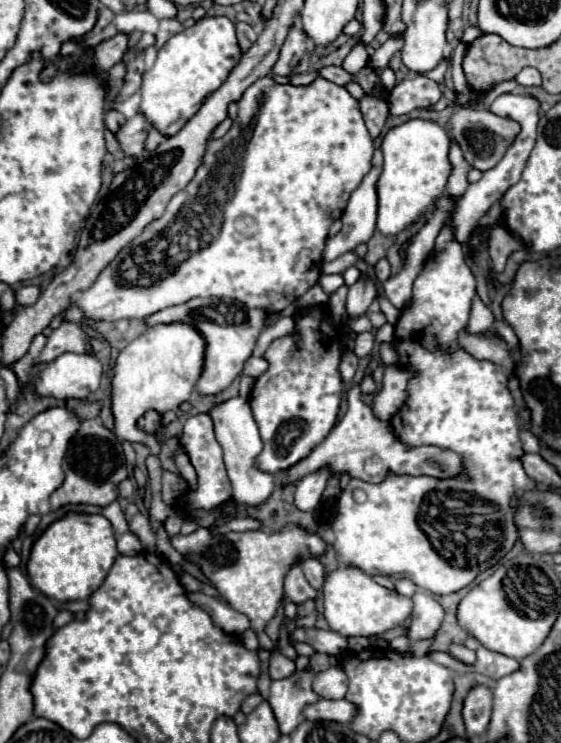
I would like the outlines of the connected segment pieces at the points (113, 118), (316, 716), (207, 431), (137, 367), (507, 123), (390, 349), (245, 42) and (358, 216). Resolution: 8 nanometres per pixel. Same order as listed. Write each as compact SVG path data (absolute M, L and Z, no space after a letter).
M116 109L106 111L104 123L106 123L106 127L108 127L112 133L116 133L116 131L118 131L118 127L120 127L124 121L126 121L126 119L124 119L124 115L122 115L120 111L116 111Z
M318 699L314 705L308 705L302 711L302 717L308 721L338 721L348 723L356 715L356 707L348 703L346 699L330 701L330 699Z
M194 415L186 421L184 425L184 433L180 437L180 443L184 445L186 453L190 455L192 465L196 467L198 473L198 489L196 491L188 491L182 497L182 509L188 513L190 509L214 509L220 503L232 499L232 485L226 477L226 469L224 469L224 461L222 461L222 447L214 437L214 423L208 415Z
M190 323L154 325L148 327L134 341L130 341L116 361L114 379L112 379L112 411L116 419L114 427L116 437L130 443L146 443L152 455L158 455L161 450L160 441L154 435L146 435L136 425L136 421L148 409L164 413L188 401L204 369L204 351L206 351L206 339Z
M476 107L456 109L452 113L452 117L448 119L448 123L444 125L444 129L450 133L452 141L456 141L460 145L460 149L466 157L466 163L478 171L494 169L496 163L504 157L506 147L512 143L512 139L520 131L518 123L514 123L510 119L502 119L502 117L494 115L490 109L476 109Z
M380 343L378 351L380 351L380 357L382 357L384 365L392 365L392 367L396 367L398 361L396 361L396 351L394 351L394 345L392 345L392 343Z
M238 23L236 25L236 35L238 35L238 45L242 51L246 51L254 41L256 41L256 29L250 27L248 23Z
M376 149L376 151L374 151L374 157L372 157L372 169L370 169L368 175L362 179L362 183L358 185L358 189L354 189L354 193L350 195L350 201L348 201L344 213L342 213L342 229L340 229L340 233L326 239L324 253L322 253L322 259L324 259L324 261L332 261L332 259L344 255L346 251L356 249L356 245L370 241L370 237L372 237L372 233L374 233L374 229L376 229L376 213L378 213L376 183L378 183L380 173L382 173L382 153L380 153L380 149Z

